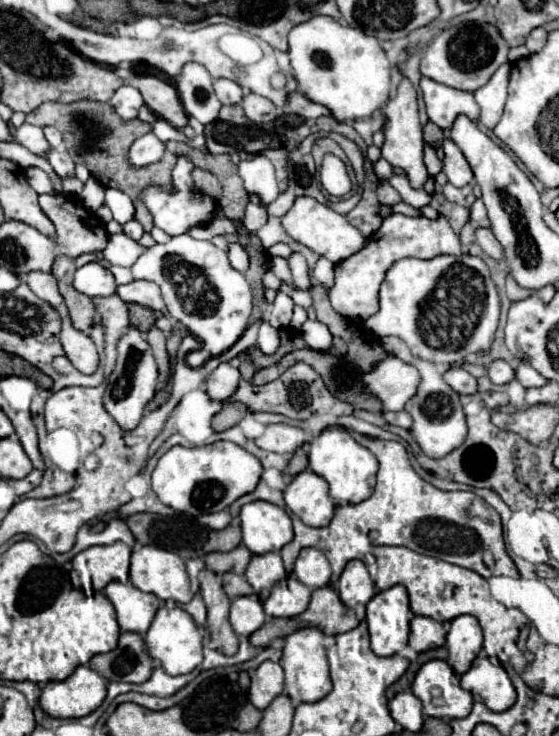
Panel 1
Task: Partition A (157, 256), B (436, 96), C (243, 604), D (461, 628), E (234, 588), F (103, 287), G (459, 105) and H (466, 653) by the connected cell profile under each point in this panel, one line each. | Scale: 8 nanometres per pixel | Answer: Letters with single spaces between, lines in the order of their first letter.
A
B G
C
D H
E
F

